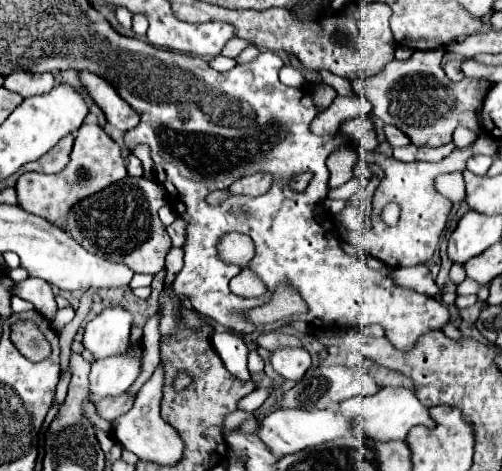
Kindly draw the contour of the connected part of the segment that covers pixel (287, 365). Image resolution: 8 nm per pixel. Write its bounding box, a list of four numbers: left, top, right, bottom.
[270,349,312,381]

